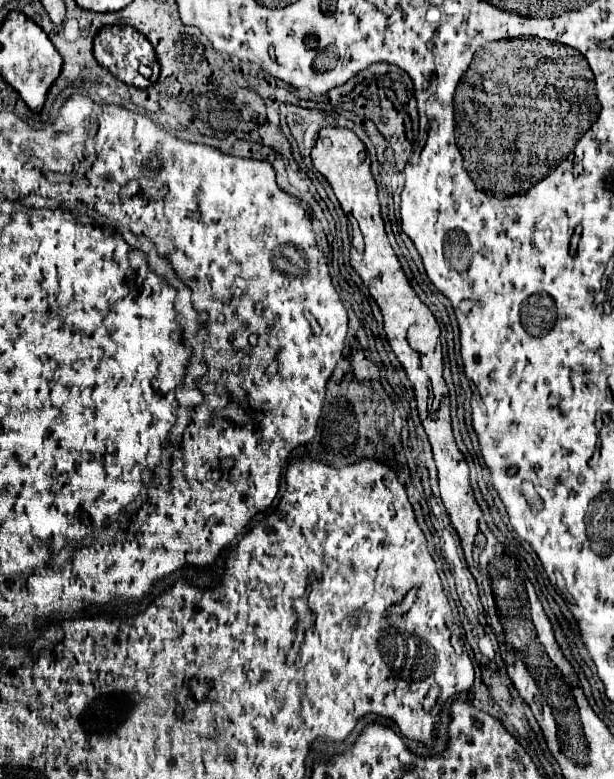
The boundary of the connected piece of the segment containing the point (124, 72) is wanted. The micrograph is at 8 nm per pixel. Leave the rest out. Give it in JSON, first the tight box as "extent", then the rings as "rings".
{"extent":[93,26,159,88],"rings":[[[105,26],[105,28],[101,28],[99,34],[95,36],[95,42],[93,42],[93,54],[101,66],[105,66],[115,78],[123,80],[129,86],[139,86],[139,88],[149,86],[149,80],[145,80],[139,74],[141,64],[153,68],[155,74],[159,72],[159,64],[157,64],[151,42],[131,26]]]}

